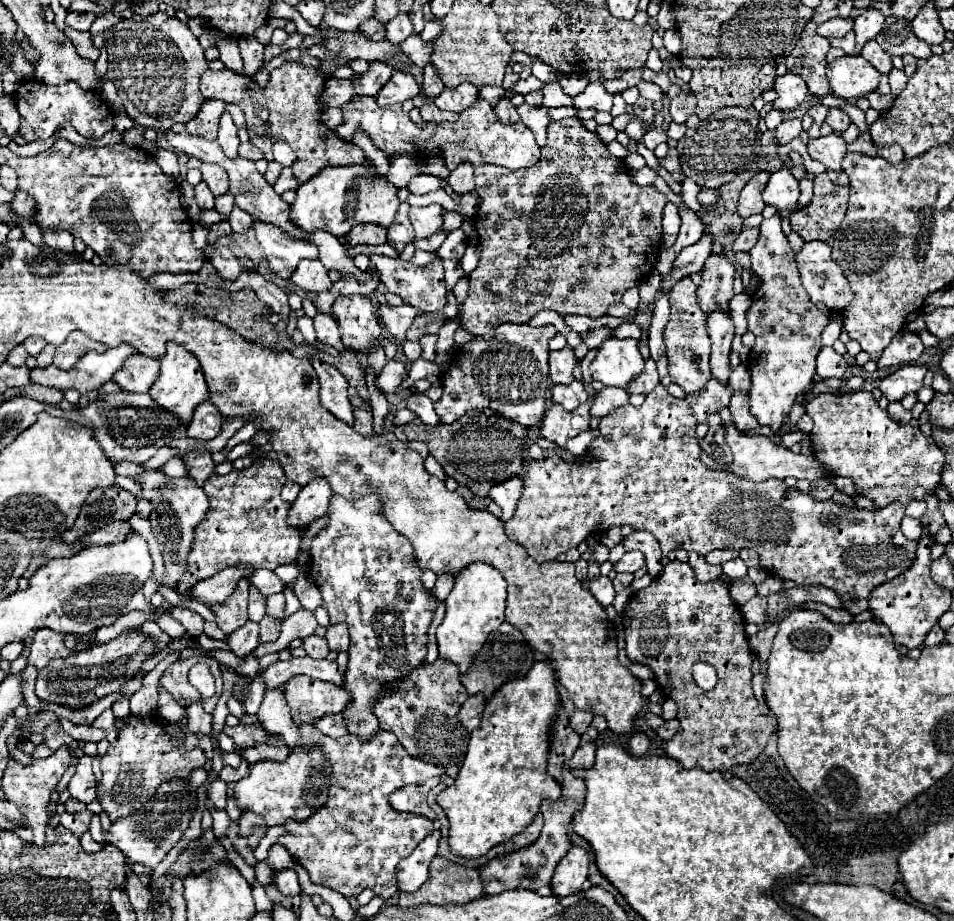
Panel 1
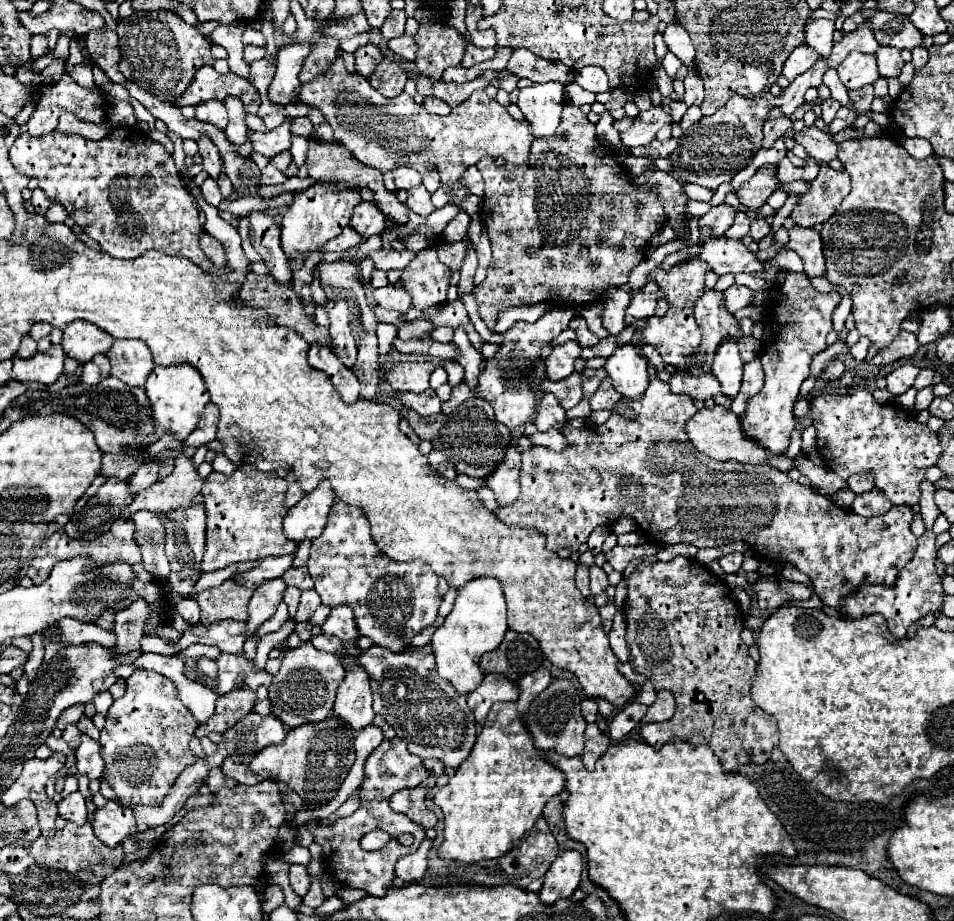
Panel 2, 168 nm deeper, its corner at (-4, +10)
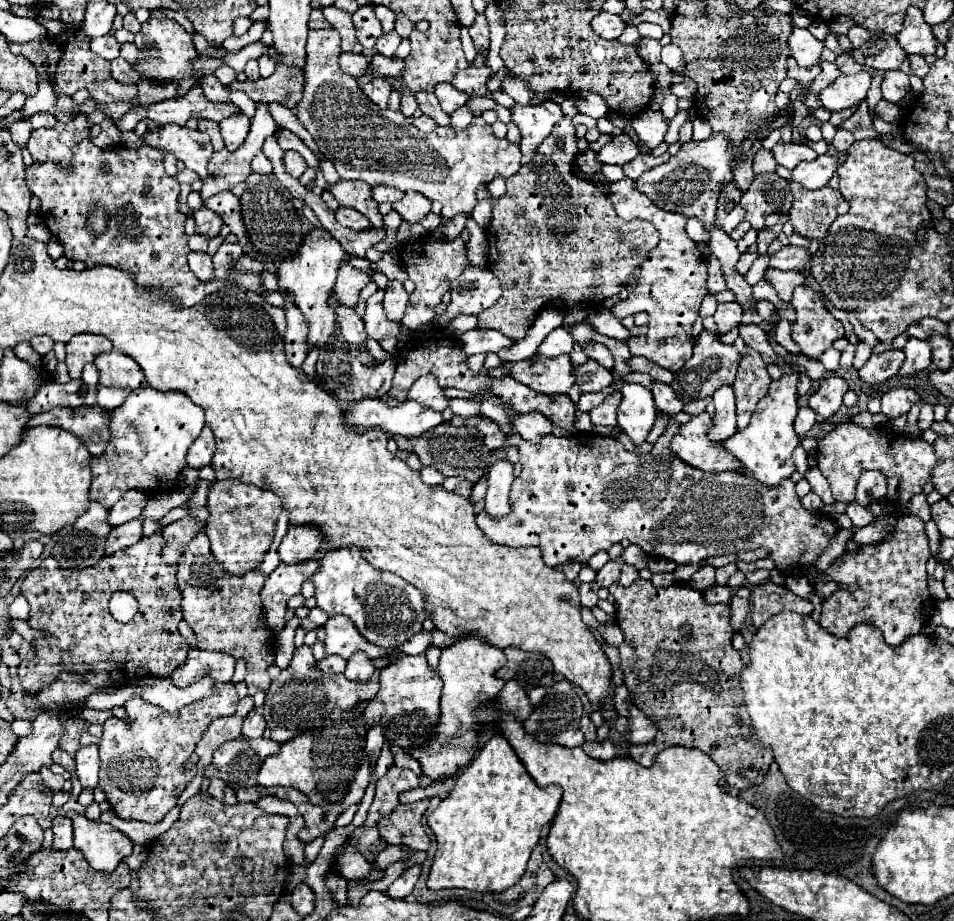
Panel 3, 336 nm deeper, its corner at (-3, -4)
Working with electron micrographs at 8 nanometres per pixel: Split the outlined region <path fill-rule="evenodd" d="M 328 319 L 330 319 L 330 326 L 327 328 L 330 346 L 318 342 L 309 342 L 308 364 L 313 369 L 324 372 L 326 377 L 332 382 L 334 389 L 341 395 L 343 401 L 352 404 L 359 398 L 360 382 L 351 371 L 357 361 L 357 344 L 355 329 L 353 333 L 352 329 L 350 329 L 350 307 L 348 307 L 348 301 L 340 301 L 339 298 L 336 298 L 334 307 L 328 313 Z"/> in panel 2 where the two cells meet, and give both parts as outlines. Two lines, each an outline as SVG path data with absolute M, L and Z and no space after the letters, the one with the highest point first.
M335 299L335 305L328 313L330 326L327 328L330 346L339 360L351 369L357 361L357 344L355 329L350 329L350 307L348 301Z
M309 342L308 364L313 369L324 372L332 382L332 386L345 403L355 403L359 398L360 382L351 369L348 369L331 349L331 346Z

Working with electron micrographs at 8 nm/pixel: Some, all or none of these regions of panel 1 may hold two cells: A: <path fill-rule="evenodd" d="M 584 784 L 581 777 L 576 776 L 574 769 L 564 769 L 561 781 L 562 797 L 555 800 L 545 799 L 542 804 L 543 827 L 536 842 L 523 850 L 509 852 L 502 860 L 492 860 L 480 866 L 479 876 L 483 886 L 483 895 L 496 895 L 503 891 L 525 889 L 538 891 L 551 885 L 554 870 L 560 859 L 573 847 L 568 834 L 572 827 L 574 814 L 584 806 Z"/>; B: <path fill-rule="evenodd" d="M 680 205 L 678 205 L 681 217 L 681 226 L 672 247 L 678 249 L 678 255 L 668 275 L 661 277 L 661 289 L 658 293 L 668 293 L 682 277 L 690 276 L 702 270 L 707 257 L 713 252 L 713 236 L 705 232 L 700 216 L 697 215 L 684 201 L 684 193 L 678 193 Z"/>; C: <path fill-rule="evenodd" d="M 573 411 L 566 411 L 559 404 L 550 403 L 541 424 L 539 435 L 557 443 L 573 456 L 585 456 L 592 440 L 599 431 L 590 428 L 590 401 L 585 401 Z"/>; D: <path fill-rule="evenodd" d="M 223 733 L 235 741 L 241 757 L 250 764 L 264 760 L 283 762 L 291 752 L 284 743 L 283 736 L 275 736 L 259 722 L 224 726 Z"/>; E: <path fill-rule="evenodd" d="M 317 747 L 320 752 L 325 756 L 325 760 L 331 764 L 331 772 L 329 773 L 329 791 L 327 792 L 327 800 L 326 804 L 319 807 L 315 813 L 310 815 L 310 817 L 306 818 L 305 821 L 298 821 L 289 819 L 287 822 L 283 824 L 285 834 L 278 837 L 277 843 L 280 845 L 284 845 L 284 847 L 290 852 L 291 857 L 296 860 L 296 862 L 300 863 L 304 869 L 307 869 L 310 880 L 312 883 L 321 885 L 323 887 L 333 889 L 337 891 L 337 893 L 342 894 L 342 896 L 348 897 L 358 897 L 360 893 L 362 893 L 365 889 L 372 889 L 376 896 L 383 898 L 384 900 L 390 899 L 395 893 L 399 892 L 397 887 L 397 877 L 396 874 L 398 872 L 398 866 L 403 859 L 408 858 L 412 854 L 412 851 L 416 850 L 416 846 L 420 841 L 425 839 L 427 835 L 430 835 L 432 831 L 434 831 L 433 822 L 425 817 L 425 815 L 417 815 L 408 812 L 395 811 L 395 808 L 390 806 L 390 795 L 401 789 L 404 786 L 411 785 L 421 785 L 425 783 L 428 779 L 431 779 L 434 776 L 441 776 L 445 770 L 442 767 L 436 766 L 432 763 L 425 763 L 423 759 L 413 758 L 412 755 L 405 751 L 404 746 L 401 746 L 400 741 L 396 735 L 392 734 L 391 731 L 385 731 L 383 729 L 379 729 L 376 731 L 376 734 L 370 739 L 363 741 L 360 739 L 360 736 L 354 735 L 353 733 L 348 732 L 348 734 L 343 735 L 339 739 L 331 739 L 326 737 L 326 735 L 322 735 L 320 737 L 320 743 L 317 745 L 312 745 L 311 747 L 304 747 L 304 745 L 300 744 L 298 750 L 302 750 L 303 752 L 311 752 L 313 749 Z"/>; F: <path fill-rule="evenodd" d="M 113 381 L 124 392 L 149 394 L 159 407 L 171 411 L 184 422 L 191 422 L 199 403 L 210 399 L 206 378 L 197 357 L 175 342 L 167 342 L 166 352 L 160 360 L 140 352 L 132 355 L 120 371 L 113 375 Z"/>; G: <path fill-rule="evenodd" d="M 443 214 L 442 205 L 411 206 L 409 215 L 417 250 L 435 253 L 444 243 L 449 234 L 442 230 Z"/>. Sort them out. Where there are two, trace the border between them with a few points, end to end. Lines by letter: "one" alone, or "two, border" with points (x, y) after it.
A: one
B: two, border (705, 232), (697, 241), (686, 246), (678, 253)
C: two, border (590, 428), (575, 434), (565, 444), (565, 447)
D: two, border (274, 735), (257, 742), (240, 751)
E: one
F: two, border (159, 360), (159, 374), (149, 387), (148, 393)
G: two, border (441, 230), (427, 237), (414, 241)

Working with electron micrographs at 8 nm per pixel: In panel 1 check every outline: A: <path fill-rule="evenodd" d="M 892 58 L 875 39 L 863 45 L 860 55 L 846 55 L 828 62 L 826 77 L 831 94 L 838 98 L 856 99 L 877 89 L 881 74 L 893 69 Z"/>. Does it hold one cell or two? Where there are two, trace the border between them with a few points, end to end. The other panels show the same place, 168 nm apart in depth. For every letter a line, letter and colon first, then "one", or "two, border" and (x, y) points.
A: two, border (860, 55), (871, 64), (880, 74)

